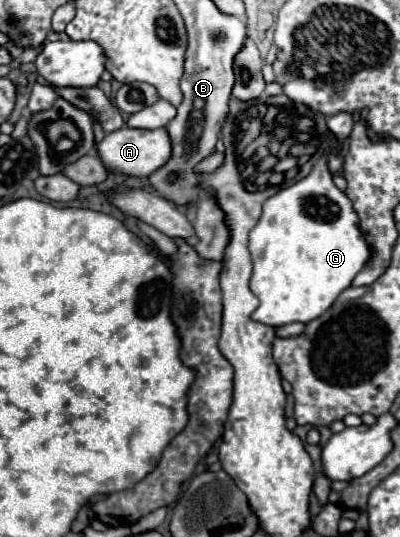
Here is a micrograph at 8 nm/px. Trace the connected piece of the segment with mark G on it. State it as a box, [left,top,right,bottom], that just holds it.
[249,155,369,327]

